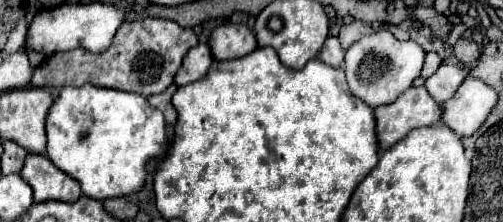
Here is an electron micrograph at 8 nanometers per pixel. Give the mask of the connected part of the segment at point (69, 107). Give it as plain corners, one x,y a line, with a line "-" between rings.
95,85
63,87
47,115
47,157
55,163
55,167
79,181
81,193
91,199
105,201
141,191
147,179
147,163
151,159
163,159
167,149
169,139
165,117
147,101
147,97
137,93
103,89

